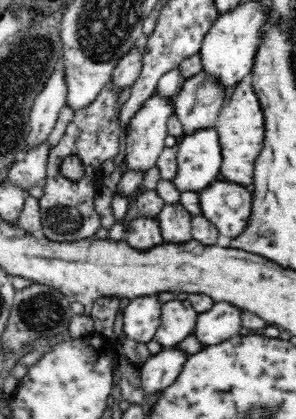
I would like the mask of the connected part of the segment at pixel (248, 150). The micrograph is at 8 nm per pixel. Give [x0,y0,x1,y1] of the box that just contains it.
[213,76,265,188]

